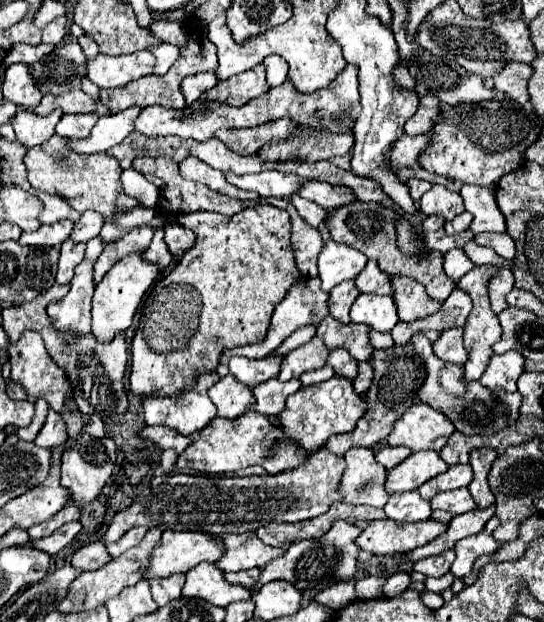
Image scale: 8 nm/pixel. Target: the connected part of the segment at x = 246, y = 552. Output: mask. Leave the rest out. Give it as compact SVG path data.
M241 533L241 535L213 535L215 541L223 543L225 551L215 567L221 571L241 571L251 567L265 567L269 561L281 557L287 547L269 547L265 545L257 533Z

